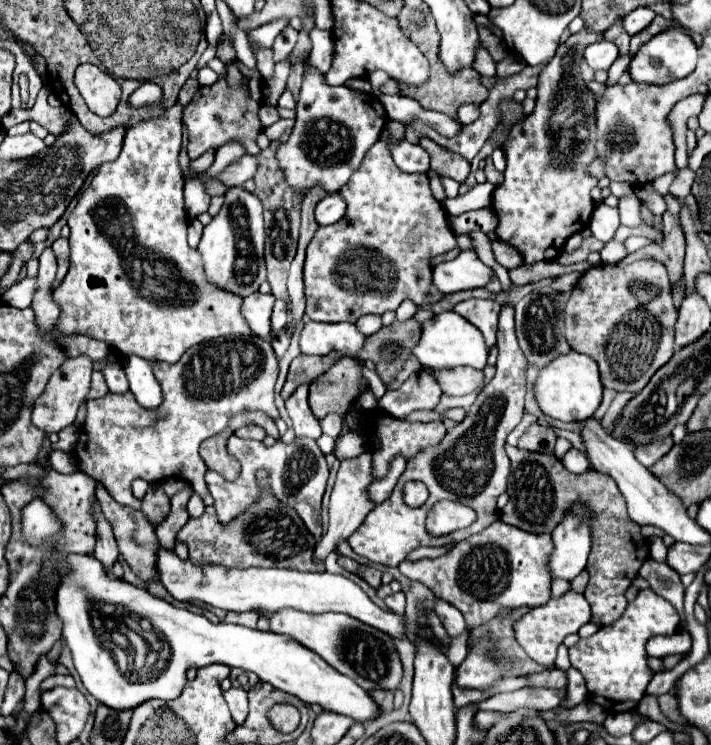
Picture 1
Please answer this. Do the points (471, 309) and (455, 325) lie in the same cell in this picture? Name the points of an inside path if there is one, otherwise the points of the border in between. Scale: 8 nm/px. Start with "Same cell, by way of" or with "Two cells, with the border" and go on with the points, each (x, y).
Two cells, with the border (452, 311), (460, 314), (471, 322), (473, 326), (479, 328), (485, 337), (488, 349), (490, 349)

